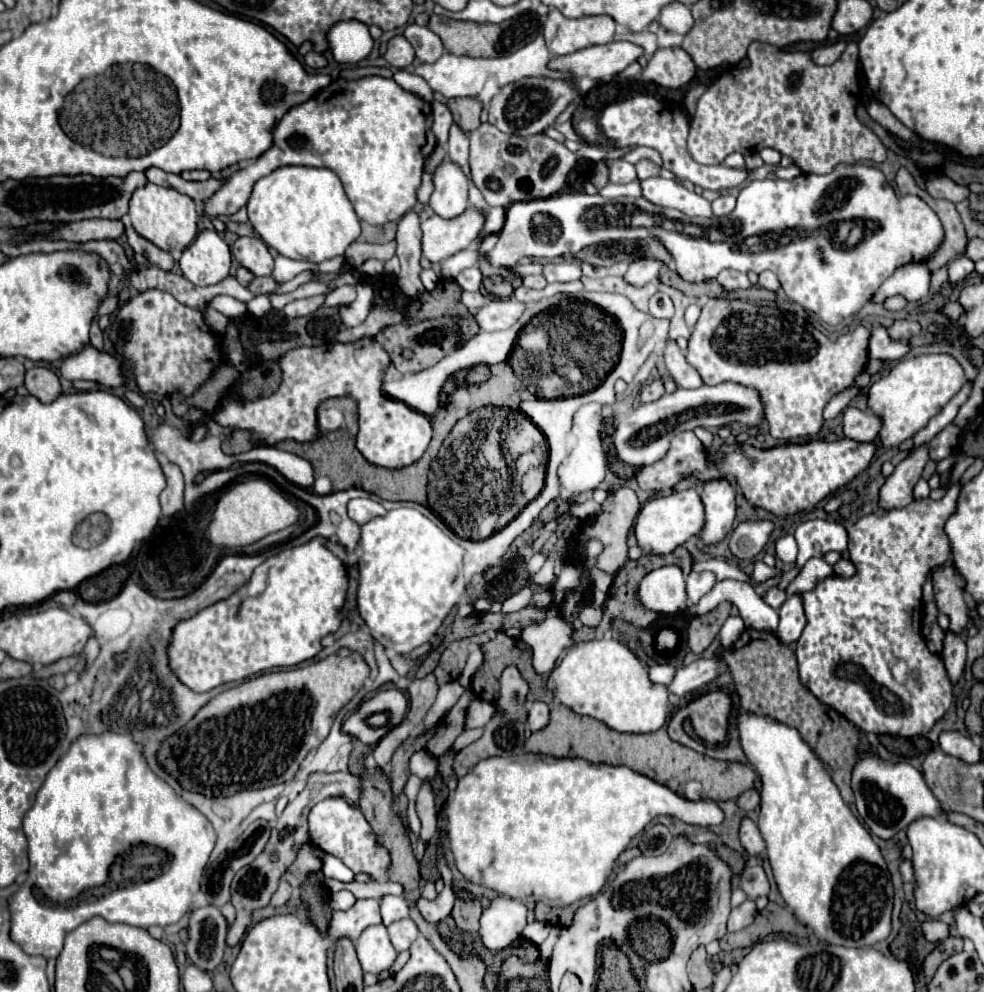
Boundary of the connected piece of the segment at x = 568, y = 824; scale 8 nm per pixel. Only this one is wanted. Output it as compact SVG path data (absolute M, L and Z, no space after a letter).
M532 753L508 757L495 756L477 762L475 768L469 774L459 778L457 788L447 798L447 802L443 804L441 814L445 818L443 832L447 834L449 850L453 852L455 866L463 874L463 878L467 882L485 886L485 888L489 888L489 890L493 890L493 892L497 892L501 896L507 894L509 898L517 898L517 900L523 900L523 902L539 902L539 898L541 898L549 906L567 906L567 904L573 904L573 902L577 902L581 898L595 896L605 886L605 882L607 882L607 878L611 874L611 866L617 860L617 856L627 848L629 840L635 834L639 834L647 826L647 822L651 822L655 816L669 814L669 816L675 816L675 818L683 820L685 824L693 824L693 826L719 826L723 822L723 818L725 818L723 810L717 806L717 802L713 802L713 800L697 800L697 802L687 800L687 798L679 796L677 792L673 792L671 788L661 786L655 780L651 780L651 778L647 778L643 774L637 774L637 772L625 768L625 766L593 764L593 762L587 762L587 760L581 760L581 758L573 758L573 760L571 758L551 758L551 756L543 758L542 755Z

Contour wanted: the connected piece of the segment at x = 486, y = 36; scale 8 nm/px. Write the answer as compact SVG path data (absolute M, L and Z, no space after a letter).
M433 14L429 28L443 40L447 52L457 56L497 56L495 44L501 36L497 24L473 24Z

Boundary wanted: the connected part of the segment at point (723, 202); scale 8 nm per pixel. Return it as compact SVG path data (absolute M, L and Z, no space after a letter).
M723 194L717 200L713 200L713 214L715 216L727 216L735 208L735 196Z

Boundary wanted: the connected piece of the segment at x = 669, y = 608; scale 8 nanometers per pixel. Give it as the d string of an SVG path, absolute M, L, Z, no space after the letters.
M663 566L649 572L639 588L639 602L657 614L677 614L687 608L685 578L677 566Z

